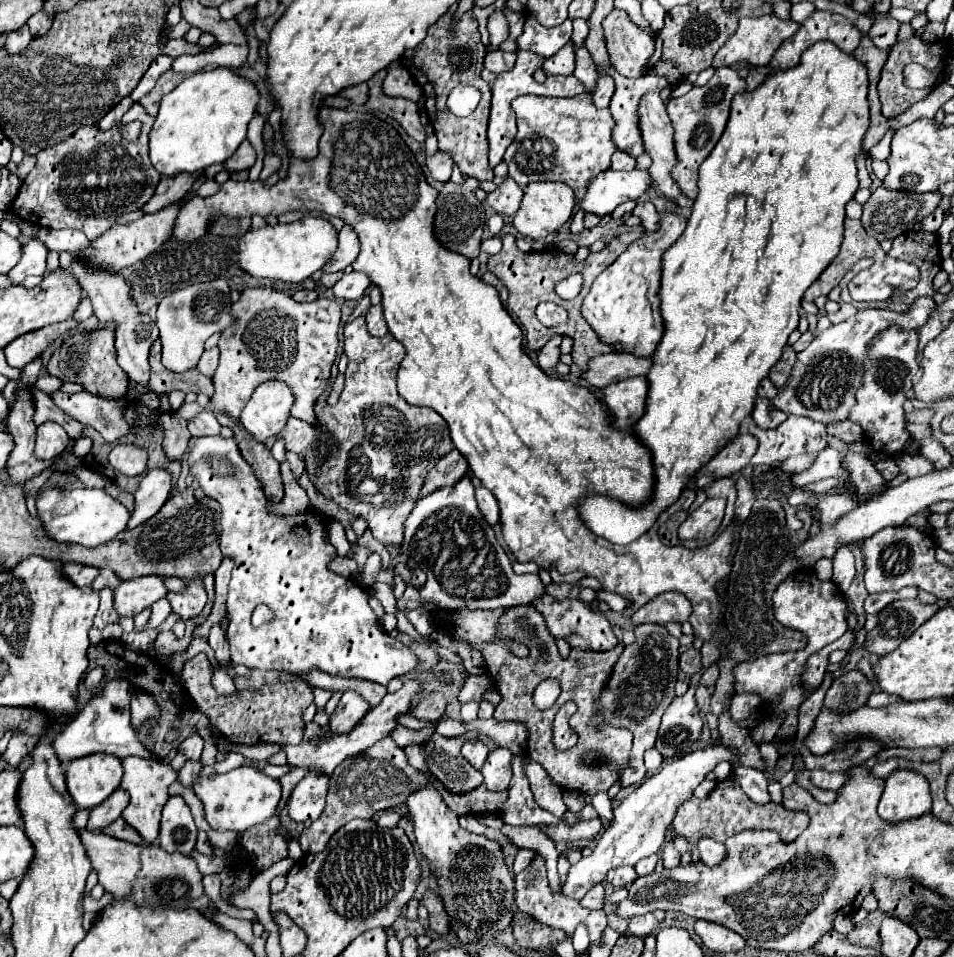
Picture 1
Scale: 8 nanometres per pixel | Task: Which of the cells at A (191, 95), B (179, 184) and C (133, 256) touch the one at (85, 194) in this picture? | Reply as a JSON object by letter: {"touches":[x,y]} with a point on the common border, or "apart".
{"A":{"touches":[148,151]},"B":{"touches":[153,194]},"C":{"touches":[104,233]}}

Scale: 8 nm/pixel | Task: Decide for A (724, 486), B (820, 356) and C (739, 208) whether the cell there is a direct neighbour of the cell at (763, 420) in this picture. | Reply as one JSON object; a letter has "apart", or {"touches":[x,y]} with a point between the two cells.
{"A":"apart","B":{"touches":[778,409]},"C":{"touches":[753,405]}}

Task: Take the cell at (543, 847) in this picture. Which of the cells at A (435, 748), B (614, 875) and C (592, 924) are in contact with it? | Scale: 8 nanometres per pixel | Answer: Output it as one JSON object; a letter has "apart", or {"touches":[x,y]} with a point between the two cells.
{"A":"apart","B":"apart","C":{"touches":[547,873]}}

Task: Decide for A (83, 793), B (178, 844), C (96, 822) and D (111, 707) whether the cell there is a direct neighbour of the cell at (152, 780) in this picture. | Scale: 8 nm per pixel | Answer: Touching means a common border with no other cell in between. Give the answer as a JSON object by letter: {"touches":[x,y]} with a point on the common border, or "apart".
{"A":{"touches":[123,772]},"B":{"touches":[160,819]},"C":{"touches":[128,800]},"D":{"touches":[138,756]}}

